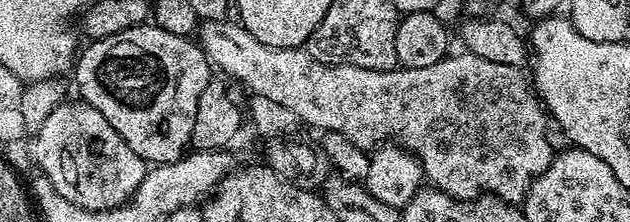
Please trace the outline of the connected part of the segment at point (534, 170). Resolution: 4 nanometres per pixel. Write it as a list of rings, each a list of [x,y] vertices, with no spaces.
[[[206,19],[198,26],[195,32],[195,39],[201,50],[204,51],[205,56],[209,59],[210,64],[216,70],[218,67],[222,71],[222,73],[220,72],[222,76],[230,75],[231,78],[238,79],[239,82],[237,83],[246,92],[268,97],[269,100],[275,101],[279,105],[284,105],[286,109],[291,109],[302,124],[310,123],[311,126],[317,127],[316,129],[320,129],[321,131],[343,133],[343,137],[347,137],[347,141],[351,141],[356,147],[366,149],[376,148],[386,141],[397,140],[400,146],[404,147],[409,154],[417,156],[417,160],[421,163],[424,178],[432,186],[436,187],[438,191],[446,191],[446,193],[455,199],[472,201],[482,193],[488,193],[498,199],[502,199],[505,203],[520,204],[525,198],[525,192],[528,191],[530,183],[532,183],[535,177],[545,172],[547,165],[551,165],[555,154],[555,147],[549,144],[550,124],[547,122],[547,112],[541,100],[538,99],[536,90],[531,86],[526,72],[519,67],[499,65],[495,61],[487,61],[487,57],[475,57],[468,53],[460,53],[461,55],[450,53],[435,65],[427,65],[427,69],[407,69],[406,67],[401,67],[392,71],[372,71],[371,69],[363,69],[362,67],[352,67],[346,63],[336,65],[320,63],[319,61],[315,61],[315,57],[311,57],[308,51],[304,49],[298,49],[296,47],[272,47],[271,45],[263,45],[263,41],[255,41],[255,37],[251,37],[251,33],[246,27],[241,26],[240,22],[237,21],[224,23],[223,21]]]

